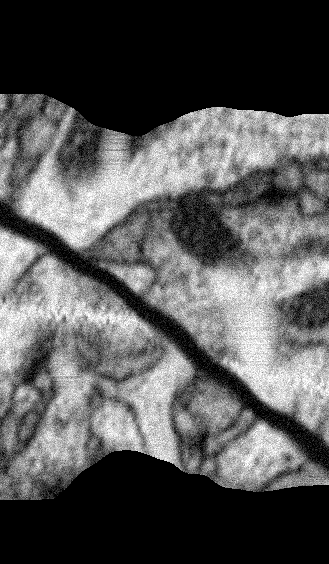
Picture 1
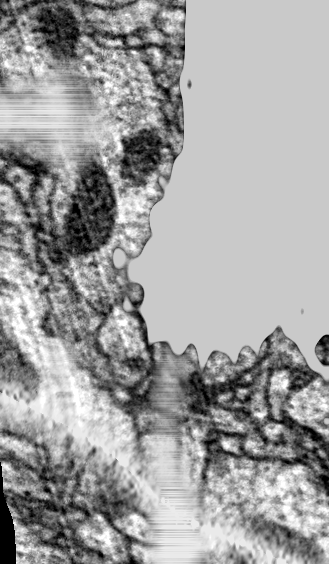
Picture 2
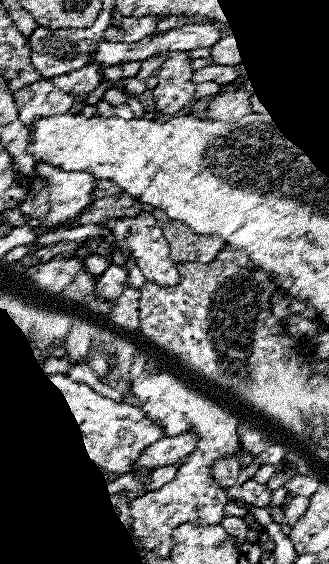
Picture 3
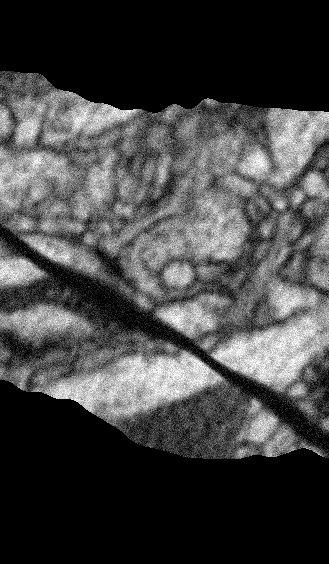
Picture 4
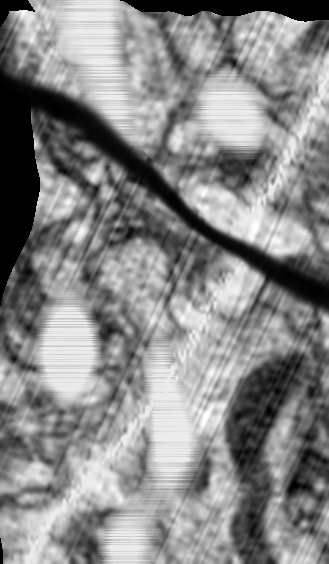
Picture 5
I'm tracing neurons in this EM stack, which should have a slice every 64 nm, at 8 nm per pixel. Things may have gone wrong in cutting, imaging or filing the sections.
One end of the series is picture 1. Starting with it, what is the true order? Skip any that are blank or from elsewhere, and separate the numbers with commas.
1, 3, 4, 5, 2

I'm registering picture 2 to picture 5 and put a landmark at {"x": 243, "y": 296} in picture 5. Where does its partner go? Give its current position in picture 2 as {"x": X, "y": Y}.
{"x": 116, "y": 319}

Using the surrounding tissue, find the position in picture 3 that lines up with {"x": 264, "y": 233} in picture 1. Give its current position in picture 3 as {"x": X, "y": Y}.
{"x": 267, "y": 362}

